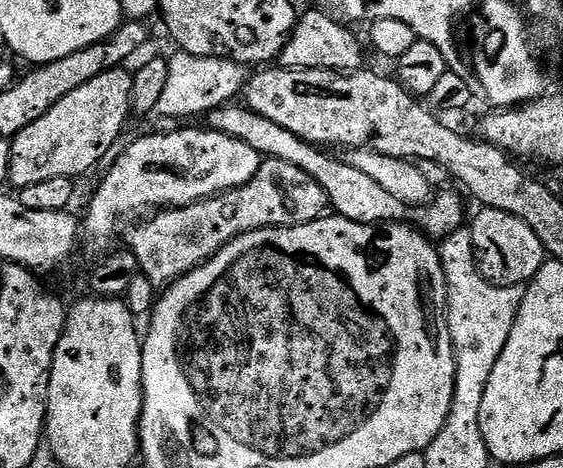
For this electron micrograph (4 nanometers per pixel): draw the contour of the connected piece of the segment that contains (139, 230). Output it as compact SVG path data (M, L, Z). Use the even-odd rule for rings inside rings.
M264 158L259 164L257 174L245 185L234 187L231 191L221 191L217 195L212 195L210 199L202 199L184 207L169 207L152 214L155 216L148 223L132 229L129 249L137 257L142 275L149 277L149 281L154 283L156 288L163 289L181 276L189 274L194 267L207 262L225 244L239 235L262 227L305 225L324 218L328 211L329 204L325 189L321 189L321 185L317 185L317 181L309 177L309 173L302 172L295 165L289 165L289 161Z

